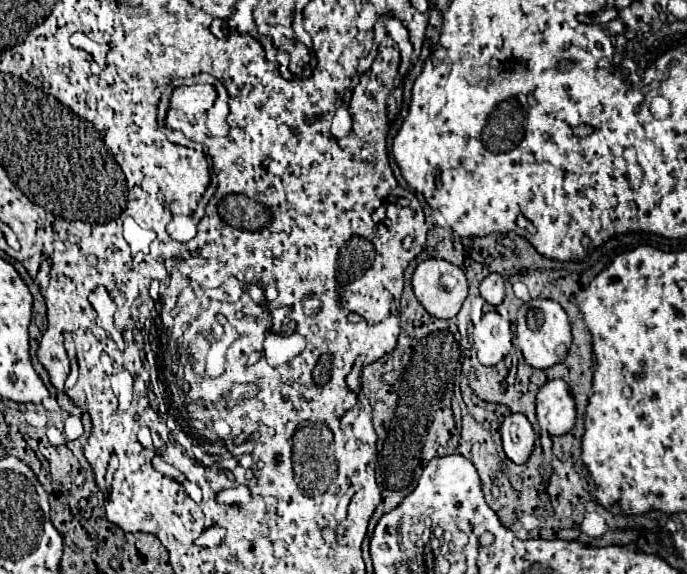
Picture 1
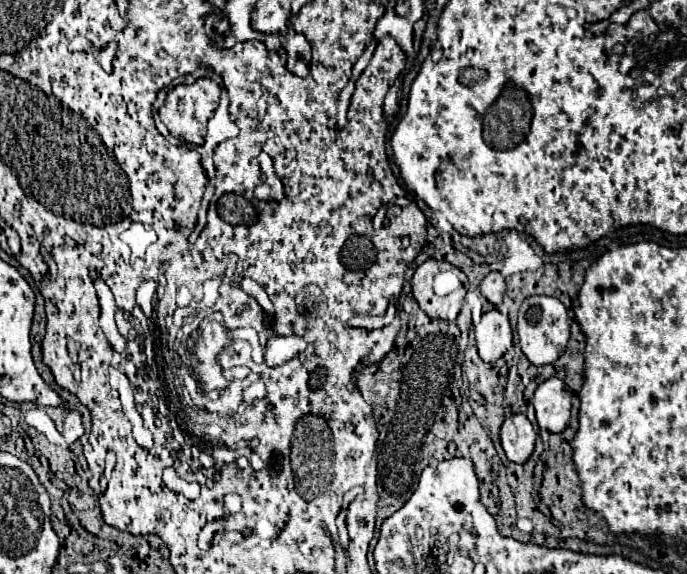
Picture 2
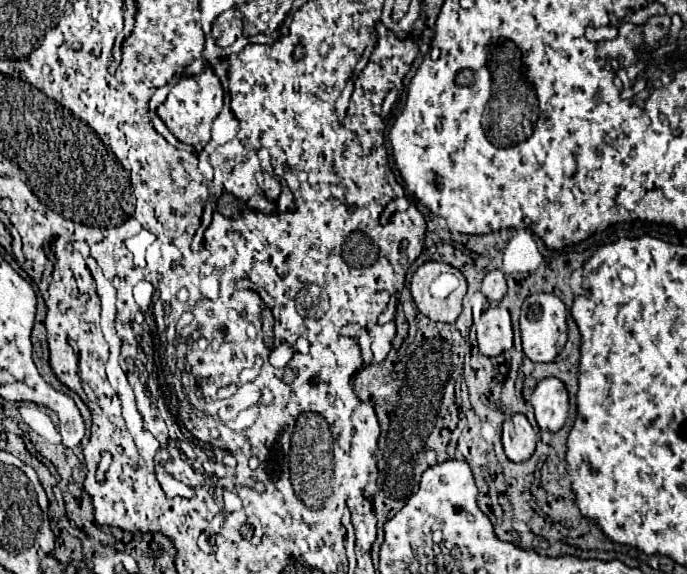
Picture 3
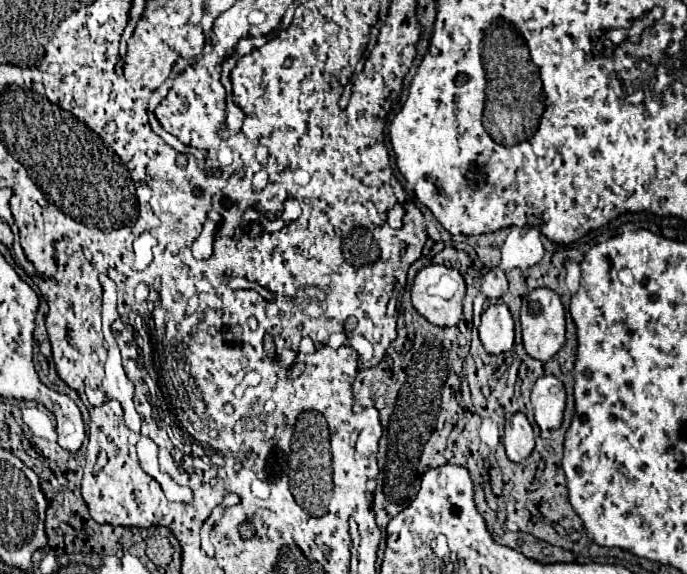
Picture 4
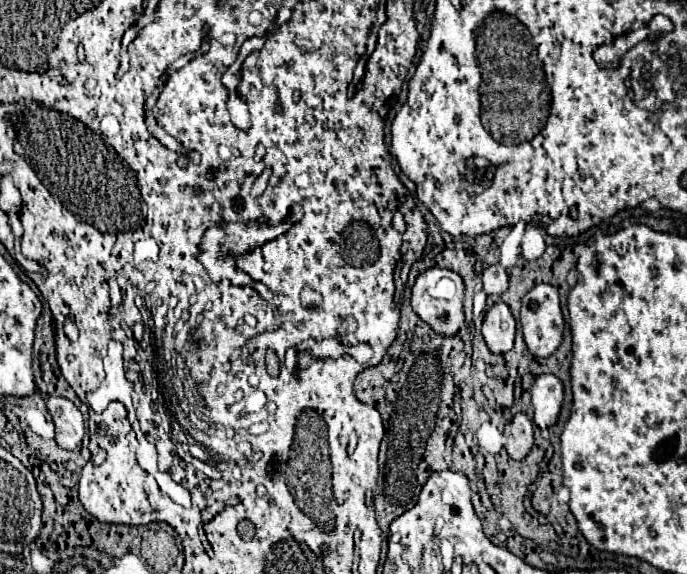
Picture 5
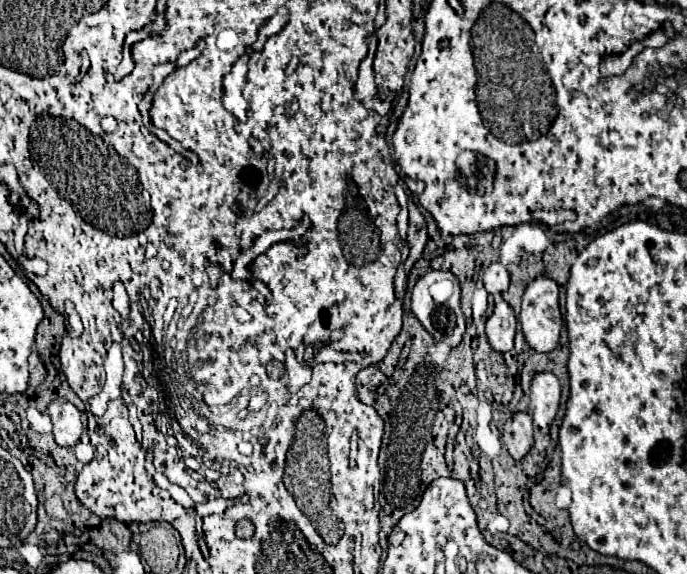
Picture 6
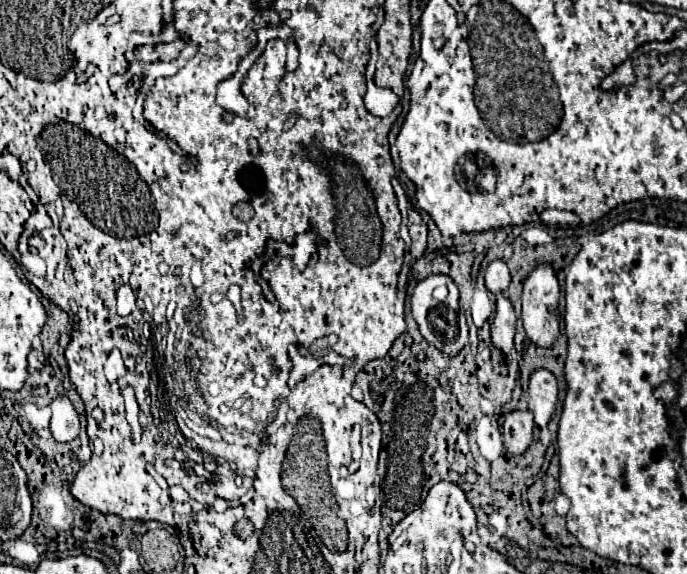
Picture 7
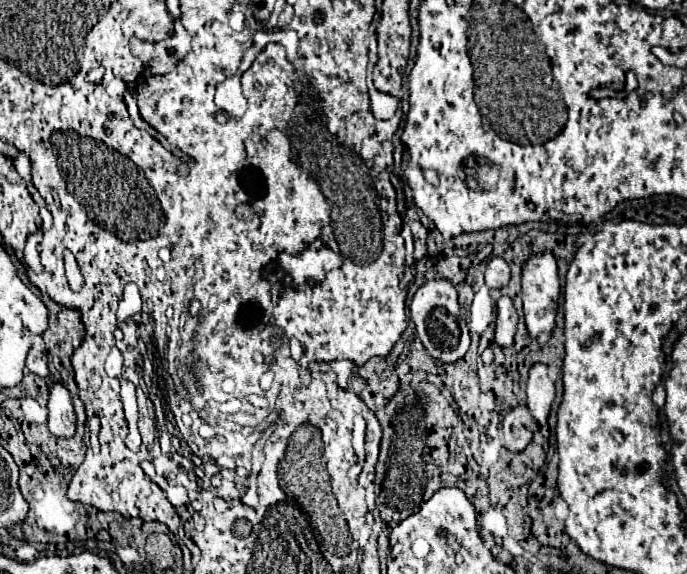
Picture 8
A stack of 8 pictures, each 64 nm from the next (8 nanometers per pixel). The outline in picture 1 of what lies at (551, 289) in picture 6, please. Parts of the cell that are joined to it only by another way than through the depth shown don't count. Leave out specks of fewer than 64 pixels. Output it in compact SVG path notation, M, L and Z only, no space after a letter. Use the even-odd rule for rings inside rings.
M534 298L530 302L524 302L518 310L518 320L516 320L516 340L518 348L522 350L526 362L534 368L550 368L558 364L572 342L570 336L570 320L564 312L564 308L548 298Z

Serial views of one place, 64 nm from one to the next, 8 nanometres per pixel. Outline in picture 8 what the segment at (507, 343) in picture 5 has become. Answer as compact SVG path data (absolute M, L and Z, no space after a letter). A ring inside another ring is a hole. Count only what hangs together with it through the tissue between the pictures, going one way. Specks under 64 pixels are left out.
M502 296L496 302L496 344L498 346L512 346L514 334L518 326L518 314L510 296Z

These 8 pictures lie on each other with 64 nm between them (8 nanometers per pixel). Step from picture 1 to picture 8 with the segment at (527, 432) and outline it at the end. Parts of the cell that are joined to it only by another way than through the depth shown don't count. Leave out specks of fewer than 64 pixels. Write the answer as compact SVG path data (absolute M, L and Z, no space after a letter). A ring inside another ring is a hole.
M526 406L512 408L502 420L502 430L504 430L504 446L510 448L510 452L522 452L532 438L530 410Z

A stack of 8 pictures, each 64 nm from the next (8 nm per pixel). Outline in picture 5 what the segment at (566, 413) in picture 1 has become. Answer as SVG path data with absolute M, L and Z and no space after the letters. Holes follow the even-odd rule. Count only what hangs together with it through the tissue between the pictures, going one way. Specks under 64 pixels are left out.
M542 374L532 384L532 406L534 406L534 424L548 428L558 420L558 412L564 400L562 382L554 374Z

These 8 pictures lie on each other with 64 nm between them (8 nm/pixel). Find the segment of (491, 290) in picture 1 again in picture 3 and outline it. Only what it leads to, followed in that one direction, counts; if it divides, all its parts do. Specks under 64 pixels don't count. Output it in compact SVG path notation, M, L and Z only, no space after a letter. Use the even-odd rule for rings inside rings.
M490 270L484 276L482 292L490 300L490 304L498 304L506 294L506 278L504 278L504 274L500 270Z

